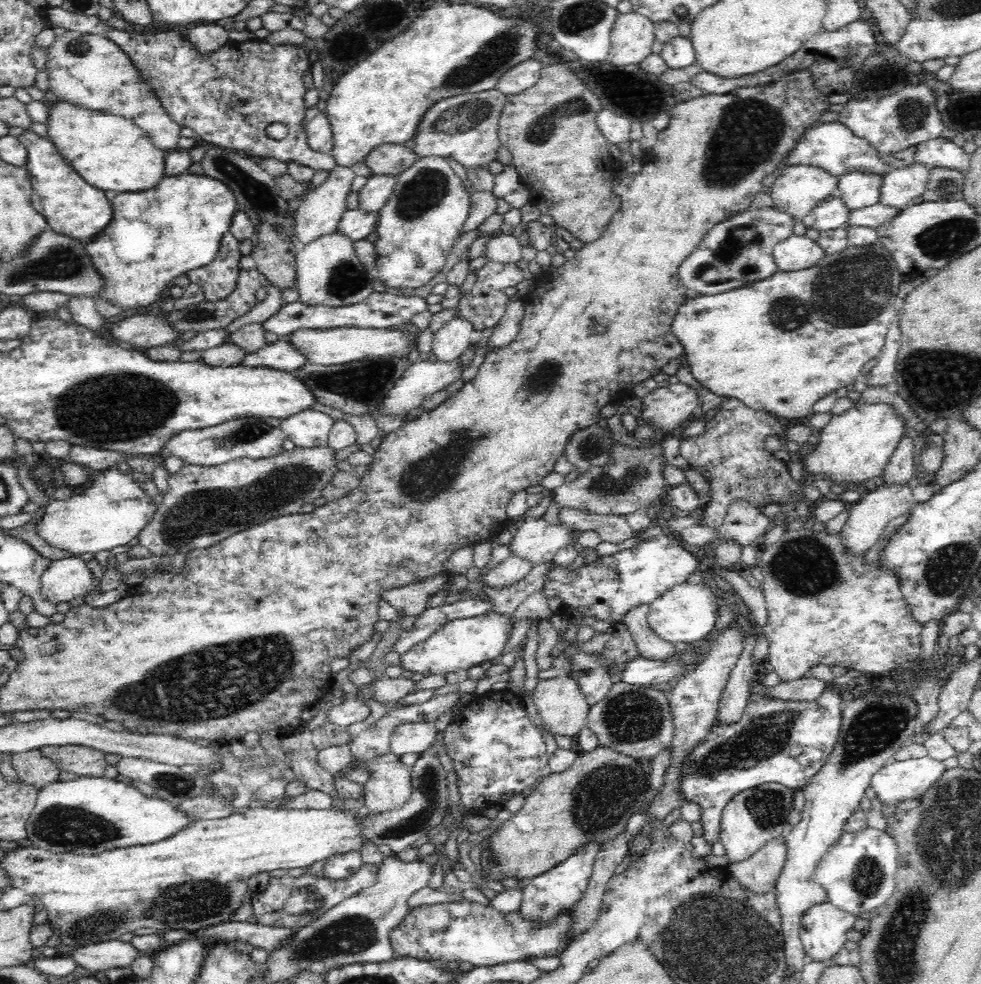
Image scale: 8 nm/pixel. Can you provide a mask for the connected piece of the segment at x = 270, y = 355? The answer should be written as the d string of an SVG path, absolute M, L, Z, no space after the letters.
M292 336L279 337L276 342L264 344L259 350L251 352L242 363L268 365L286 371L296 371L311 364L310 359L292 341Z

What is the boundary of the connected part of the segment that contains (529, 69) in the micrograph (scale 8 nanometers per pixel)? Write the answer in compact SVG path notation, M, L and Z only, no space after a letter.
M538 58L526 60L518 64L500 80L497 90L504 95L518 95L536 86L540 81L542 62Z

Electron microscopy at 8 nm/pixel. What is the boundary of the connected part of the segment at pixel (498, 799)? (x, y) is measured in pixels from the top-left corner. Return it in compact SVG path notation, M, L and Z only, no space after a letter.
M508 690L472 697L443 733L444 752L457 776L458 802L441 808L438 824L426 830L420 842L436 847L445 845L454 832L469 832L468 816L481 816L488 808L504 809L508 800L545 776L549 766L544 736L528 719L523 698Z

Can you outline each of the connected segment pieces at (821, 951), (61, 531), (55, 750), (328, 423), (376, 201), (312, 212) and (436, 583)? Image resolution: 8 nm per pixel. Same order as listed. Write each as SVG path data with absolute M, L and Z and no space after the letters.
M828 900L808 906L799 918L799 937L807 956L827 962L827 958L849 944L855 920Z
M118 467L90 472L88 480L76 487L66 500L52 499L52 504L35 520L42 536L52 546L77 554L98 553L136 543L140 532L152 522L158 510L156 495L148 494L131 473Z
M41 746L40 754L52 760L64 772L80 777L102 777L106 767L105 752L89 746Z
M318 410L300 412L286 420L281 420L281 430L295 446L318 448L328 446L334 418L329 413Z
M371 174L368 182L359 191L359 209L382 211L390 201L396 182L397 175Z
M336 163L329 171L325 182L310 190L302 200L296 210L297 217L296 233L300 241L305 243L307 240L316 238L321 234L332 232L338 229L338 225L348 211L348 196L352 192L352 182L356 173L349 166Z
M444 575L435 577L420 585L386 592L383 599L388 602L388 606L399 612L401 618L410 616L410 618L418 619L425 612L425 604L428 599L435 596L438 591L449 586L451 586L450 578L446 578L446 575Z

